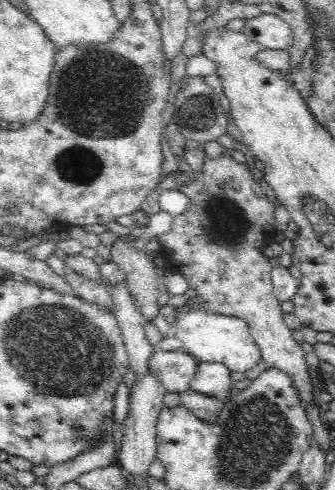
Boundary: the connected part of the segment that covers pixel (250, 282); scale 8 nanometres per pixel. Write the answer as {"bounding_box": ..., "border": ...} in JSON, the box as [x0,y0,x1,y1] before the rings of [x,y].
{"bounding_box":[156,152,315,407],"border":[[[225,152],[223,158],[217,158],[217,160],[205,158],[201,172],[194,174],[194,177],[197,180],[177,188],[187,197],[185,212],[174,217],[169,232],[156,237],[162,248],[158,256],[163,260],[165,269],[179,273],[188,281],[189,287],[195,289],[195,295],[191,297],[191,302],[187,306],[164,309],[165,320],[170,324],[175,324],[176,318],[181,313],[191,312],[191,309],[203,309],[208,313],[239,317],[247,323],[253,340],[260,348],[266,367],[287,373],[291,377],[291,383],[295,386],[301,404],[305,407],[315,406],[313,404],[313,383],[311,383],[311,376],[306,364],[306,353],[301,349],[300,343],[293,339],[292,330],[283,323],[283,313],[272,284],[274,268],[263,252],[270,242],[271,232],[274,230],[275,206],[263,193],[261,185],[255,179],[249,165],[227,158]]]}

